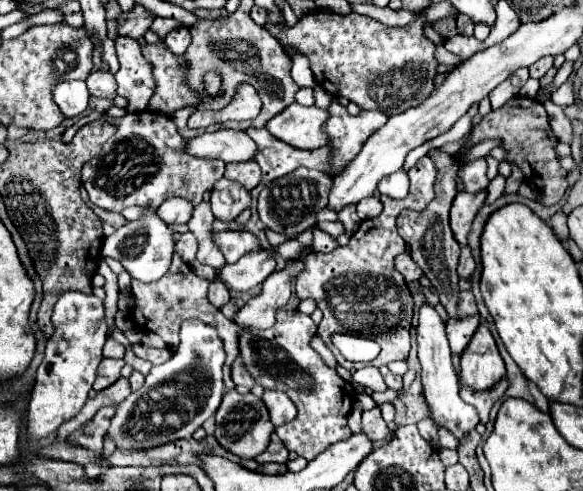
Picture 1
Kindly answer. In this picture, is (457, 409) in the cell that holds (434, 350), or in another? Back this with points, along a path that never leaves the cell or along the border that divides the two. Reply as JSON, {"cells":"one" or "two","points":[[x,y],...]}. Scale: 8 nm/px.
{"cells":"one","points":[[440,379]]}

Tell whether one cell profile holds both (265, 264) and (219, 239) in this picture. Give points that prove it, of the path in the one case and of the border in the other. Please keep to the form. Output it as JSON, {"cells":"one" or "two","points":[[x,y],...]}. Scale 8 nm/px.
{"cells":"two","points":[[226,264],[236,263],[245,255],[254,253],[256,252],[256,250],[262,249]]}

